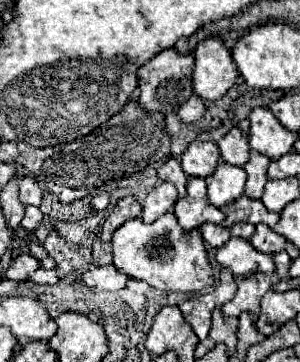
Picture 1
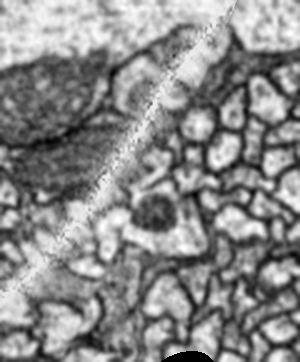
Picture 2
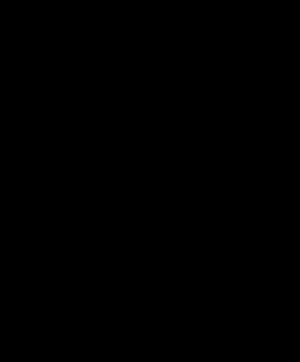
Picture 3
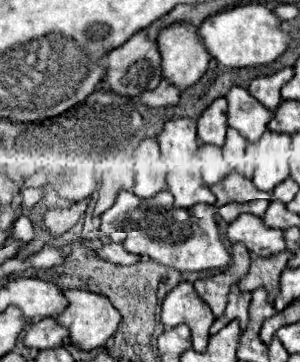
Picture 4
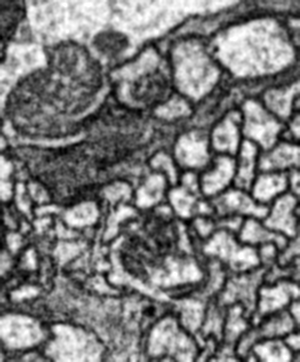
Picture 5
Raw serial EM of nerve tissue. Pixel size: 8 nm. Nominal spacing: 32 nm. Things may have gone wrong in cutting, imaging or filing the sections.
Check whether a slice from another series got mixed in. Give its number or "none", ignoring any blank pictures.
none

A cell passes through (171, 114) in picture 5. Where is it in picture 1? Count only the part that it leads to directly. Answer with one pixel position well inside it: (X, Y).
(191, 112)

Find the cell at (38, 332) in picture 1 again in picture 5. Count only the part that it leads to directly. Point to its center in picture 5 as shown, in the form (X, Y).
(18, 331)

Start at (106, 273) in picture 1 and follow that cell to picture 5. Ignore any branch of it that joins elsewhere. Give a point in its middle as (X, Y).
(97, 284)

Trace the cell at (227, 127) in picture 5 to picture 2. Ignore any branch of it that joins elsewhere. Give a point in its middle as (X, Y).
(232, 114)

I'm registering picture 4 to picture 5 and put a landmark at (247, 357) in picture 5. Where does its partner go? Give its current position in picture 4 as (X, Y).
(270, 341)

